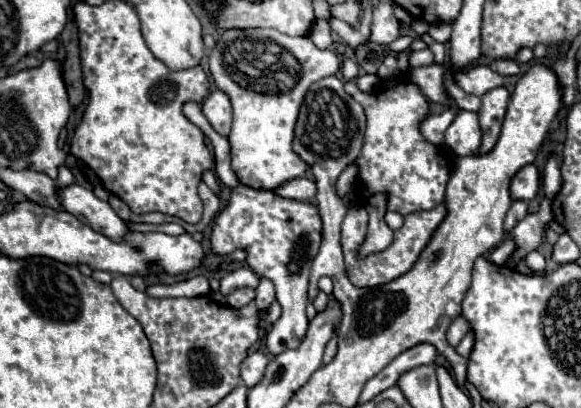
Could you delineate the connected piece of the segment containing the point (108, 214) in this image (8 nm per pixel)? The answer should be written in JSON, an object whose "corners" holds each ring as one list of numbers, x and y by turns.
{"corners":[[71,185,67,189,59,189,59,195,63,207,83,223,89,223,93,231,101,231,101,235,113,241,123,241,131,233,129,225,111,209,107,201,99,199,93,189]]}

